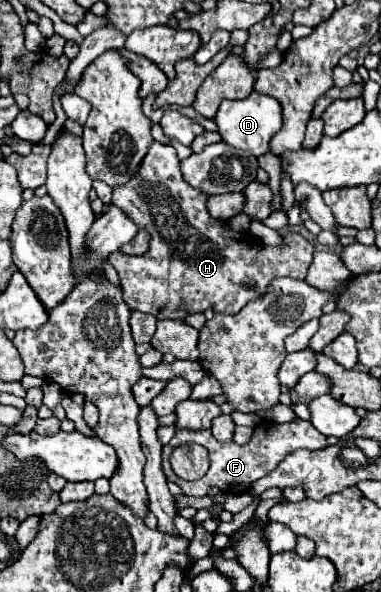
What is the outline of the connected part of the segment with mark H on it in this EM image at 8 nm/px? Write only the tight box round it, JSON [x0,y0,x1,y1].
[108,142,314,320]

